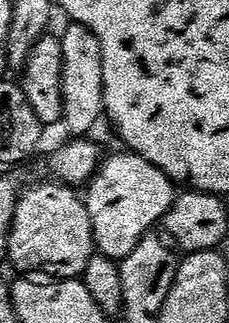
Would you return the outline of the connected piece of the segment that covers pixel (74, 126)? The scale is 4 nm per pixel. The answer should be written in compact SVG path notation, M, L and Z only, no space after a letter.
M74 22L66 25L68 28L61 32L63 41L63 118L62 123L67 124L70 135L75 138L83 138L102 121L105 116L103 106L103 59L101 58L101 42L85 26Z

